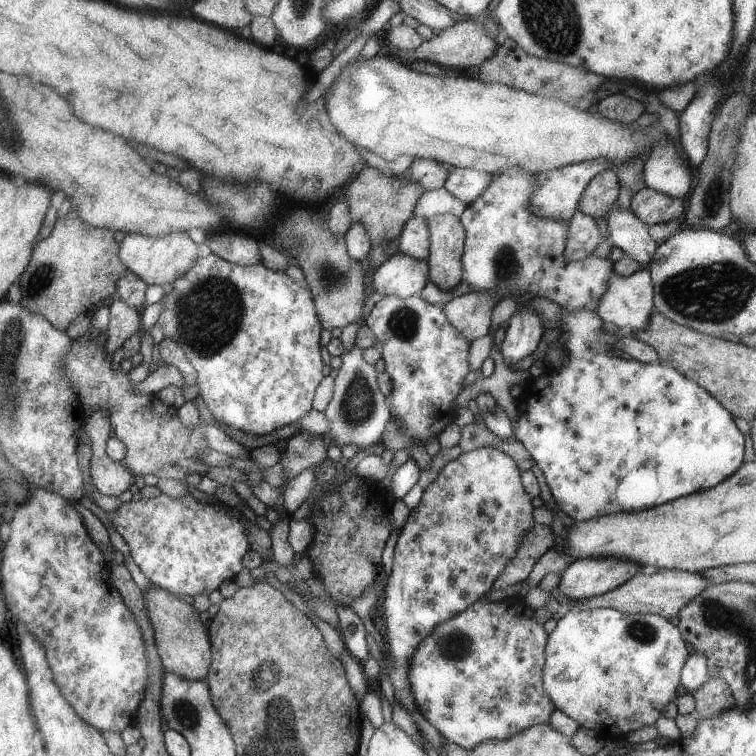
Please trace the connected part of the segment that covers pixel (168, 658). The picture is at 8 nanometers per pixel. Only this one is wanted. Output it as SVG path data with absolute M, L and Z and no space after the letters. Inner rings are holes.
M154 584L148 592L143 593L143 597L164 671L180 674L188 680L205 680L214 660L214 650L210 650L208 630L200 622L196 610L190 604L184 604L178 595Z

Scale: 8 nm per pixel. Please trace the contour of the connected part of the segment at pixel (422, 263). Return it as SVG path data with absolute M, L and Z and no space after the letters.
M397 252L375 271L372 287L378 298L396 296L404 299L420 295L430 281L431 268L427 260Z

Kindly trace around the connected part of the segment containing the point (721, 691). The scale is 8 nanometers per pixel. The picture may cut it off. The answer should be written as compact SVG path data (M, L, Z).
M708 676L708 680L692 694L696 702L697 718L712 718L736 705L728 684L720 676Z

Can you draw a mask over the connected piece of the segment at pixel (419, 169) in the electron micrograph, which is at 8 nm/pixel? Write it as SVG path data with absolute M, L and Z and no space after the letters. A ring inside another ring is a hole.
M414 159L404 171L404 176L410 182L416 182L422 190L426 191L444 187L448 174L450 174L449 170L442 168L442 164L432 159Z

